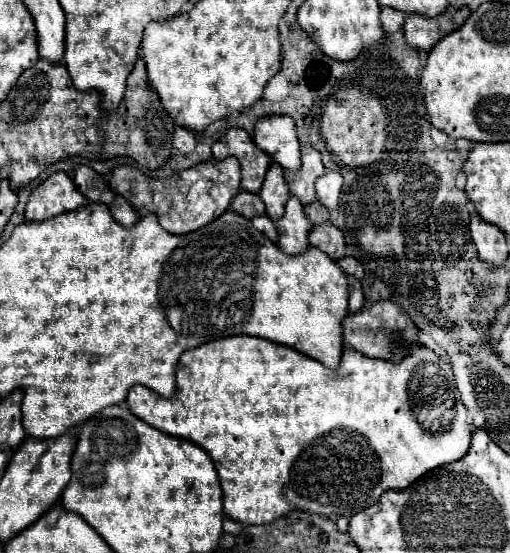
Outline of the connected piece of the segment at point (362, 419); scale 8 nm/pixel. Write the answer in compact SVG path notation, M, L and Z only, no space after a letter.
M229 336L219 338L215 342L201 344L197 348L191 348L191 350L184 352L179 359L175 374L177 388L173 398L157 396L155 392L151 392L145 386L133 386L127 394L127 406L135 416L145 420L153 428L157 428L165 434L189 440L189 442L201 446L203 450L207 450L207 454L211 456L213 464L215 464L219 482L221 482L223 512L225 512L225 516L229 516L231 520L237 520L241 524L269 524L271 520L283 516L283 512L287 512L287 510L281 510L281 494L285 496L287 502L295 504L295 508L299 508L299 510L319 512L321 516L327 516L327 518L337 518L337 516L351 518L353 514L375 504L383 492L405 490L423 474L427 474L435 468L441 468L445 464L461 460L471 446L473 426L467 416L467 408L463 406L463 402L459 398L459 390L455 386L453 372L435 352L431 352L425 346L411 346L409 356L403 358L403 362L399 362L399 364L367 358L367 356L349 348L343 352L339 368L327 370L321 362L311 360L287 346L273 344L263 338L255 338L255 336Z

